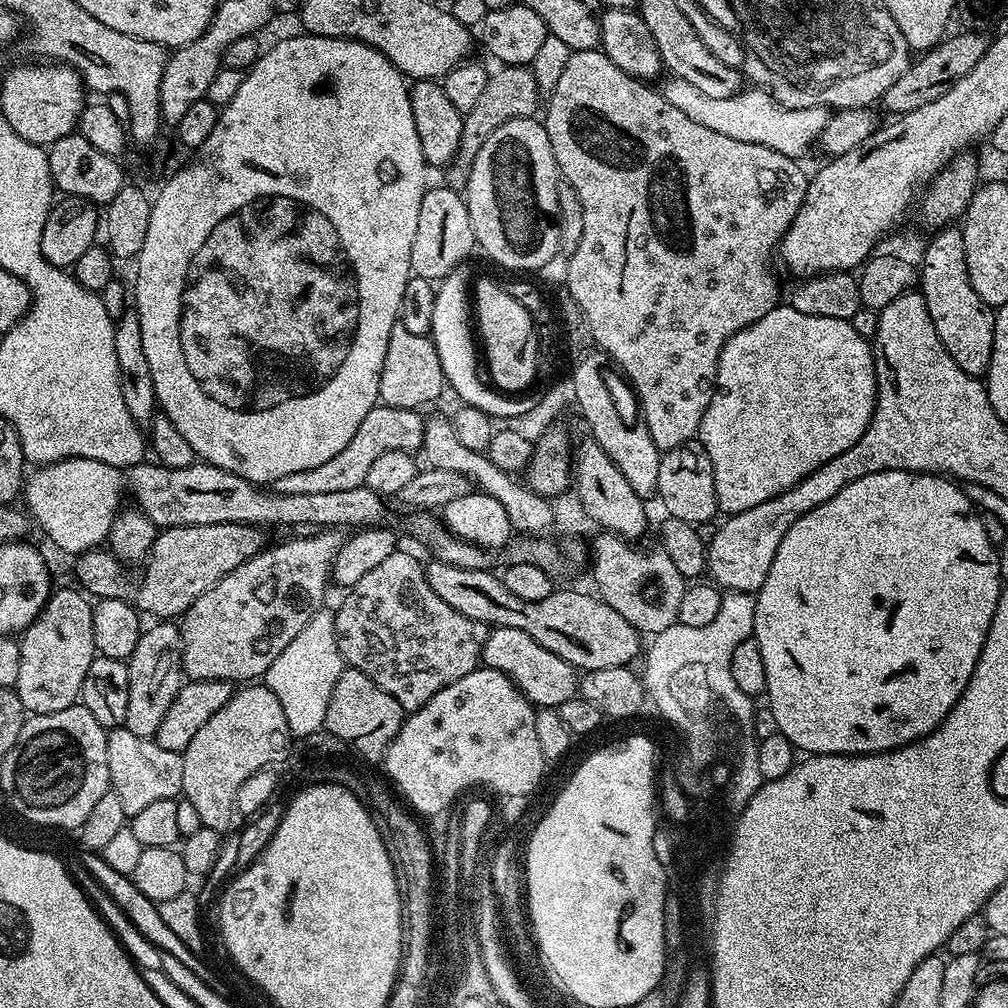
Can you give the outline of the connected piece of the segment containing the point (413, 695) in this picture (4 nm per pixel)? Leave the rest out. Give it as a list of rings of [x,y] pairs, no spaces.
[[[397,550],[385,558],[381,564],[374,566],[370,574],[358,578],[348,596],[341,602],[336,614],[336,641],[345,665],[364,672],[386,694],[390,694],[404,707],[405,713],[417,712],[438,690],[458,682],[458,678],[466,678],[481,663],[484,643],[488,637],[489,625],[478,622],[474,618],[466,618],[466,614],[458,614],[454,606],[442,602],[434,590],[430,590],[430,582],[424,573],[425,565],[419,564],[410,553]]]

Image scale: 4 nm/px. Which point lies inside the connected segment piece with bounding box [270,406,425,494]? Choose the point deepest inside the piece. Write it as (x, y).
(385, 428)

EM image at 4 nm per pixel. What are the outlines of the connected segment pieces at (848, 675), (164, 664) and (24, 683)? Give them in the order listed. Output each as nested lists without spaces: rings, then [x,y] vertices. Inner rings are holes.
[[[875,472],[858,478],[858,482],[850,482],[850,486],[838,490],[838,494],[834,494],[834,498],[830,498],[830,502],[822,502],[814,510],[802,514],[802,518],[798,518],[798,522],[794,522],[794,526],[790,526],[790,530],[786,530],[786,534],[778,546],[778,554],[774,554],[770,574],[766,574],[766,582],[756,596],[756,617],[752,630],[755,640],[762,650],[762,663],[766,666],[766,701],[768,700],[768,708],[772,711],[772,720],[776,723],[773,724],[775,731],[781,732],[792,744],[792,747],[801,753],[817,756],[869,756],[871,752],[890,752],[893,748],[900,748],[904,744],[912,743],[913,740],[923,740],[947,718],[950,710],[958,702],[958,698],[966,690],[966,686],[974,674],[974,666],[982,654],[982,646],[986,642],[986,634],[990,630],[994,610],[998,606],[1001,587],[1000,553],[997,545],[990,542],[981,513],[976,505],[966,498],[964,489],[959,483],[940,474],[921,474],[918,472]]]
[[[156,622],[153,628],[145,627],[141,631],[138,638],[138,646],[134,646],[134,654],[126,662],[128,665],[128,677],[130,678],[130,703],[126,706],[126,718],[124,719],[123,727],[130,730],[130,734],[138,734],[149,738],[155,737],[158,726],[162,723],[162,718],[166,718],[166,710],[170,710],[170,702],[174,702],[174,698],[178,694],[182,683],[182,665],[180,662],[180,630],[175,623],[172,622]]]
[[[57,587],[45,602],[44,608],[34,618],[34,622],[30,627],[25,628],[19,637],[22,662],[18,669],[18,682],[14,691],[22,702],[25,713],[37,716],[54,714],[58,710],[66,710],[70,705],[77,703],[82,682],[86,678],[86,670],[90,670],[90,662],[98,655],[94,646],[93,605],[83,591],[72,588]]]

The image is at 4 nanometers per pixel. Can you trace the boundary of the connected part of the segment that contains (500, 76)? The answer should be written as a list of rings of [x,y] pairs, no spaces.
[[[506,64],[497,69],[497,72],[493,71],[489,75],[486,90],[482,90],[477,104],[469,112],[463,113],[464,126],[459,155],[465,156],[465,161],[468,162],[473,160],[478,150],[482,150],[482,142],[486,142],[486,138],[490,138],[490,134],[494,134],[498,126],[511,120],[527,120],[535,117],[542,104],[542,91],[535,81],[531,67],[523,64]]]

